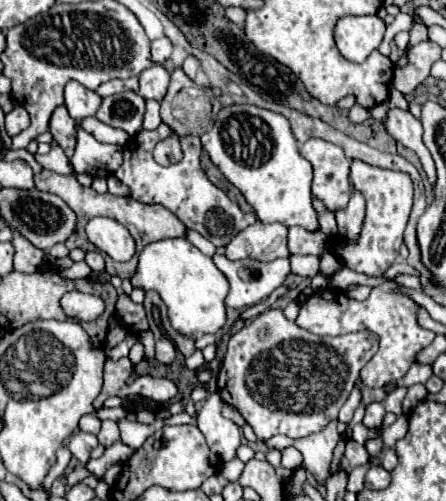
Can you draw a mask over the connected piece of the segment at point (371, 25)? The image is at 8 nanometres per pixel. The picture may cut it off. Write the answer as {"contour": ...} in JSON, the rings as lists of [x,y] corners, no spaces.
{"contour":[[[343,16],[335,26],[335,42],[339,52],[351,62],[363,62],[379,48],[385,34],[385,22],[373,16]]]}

